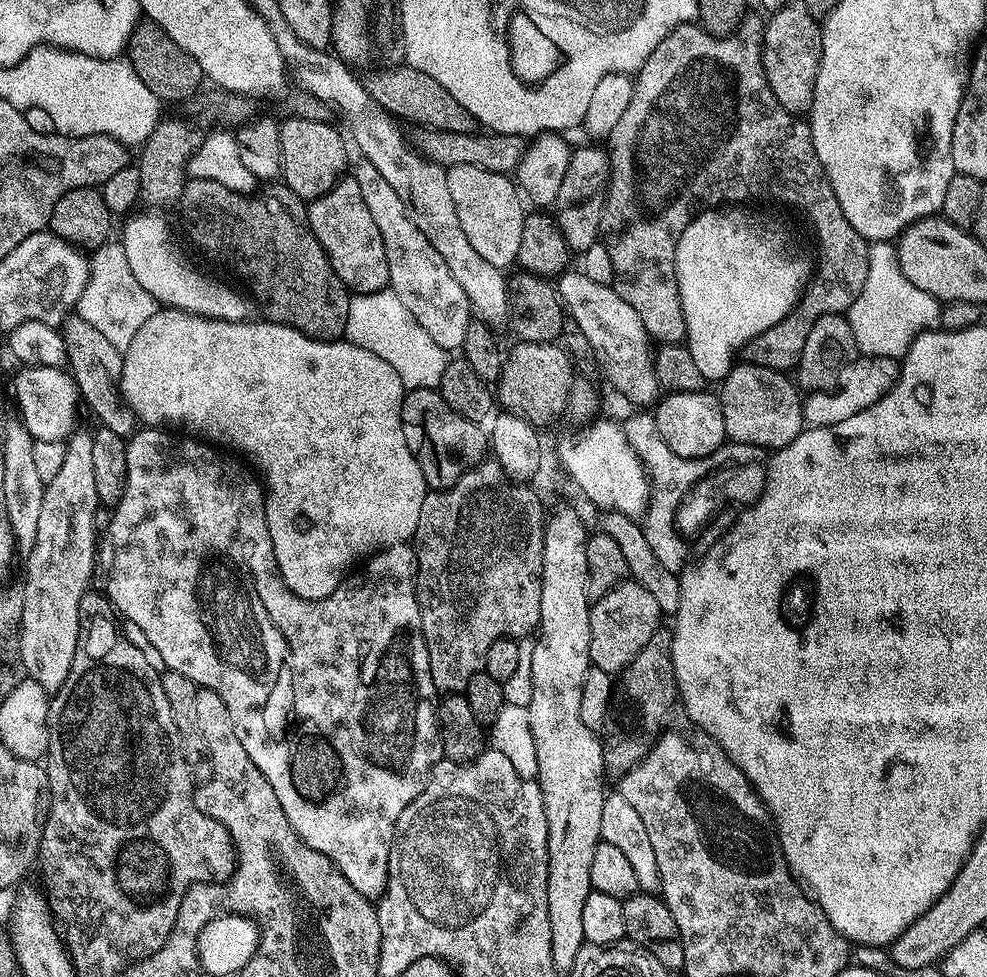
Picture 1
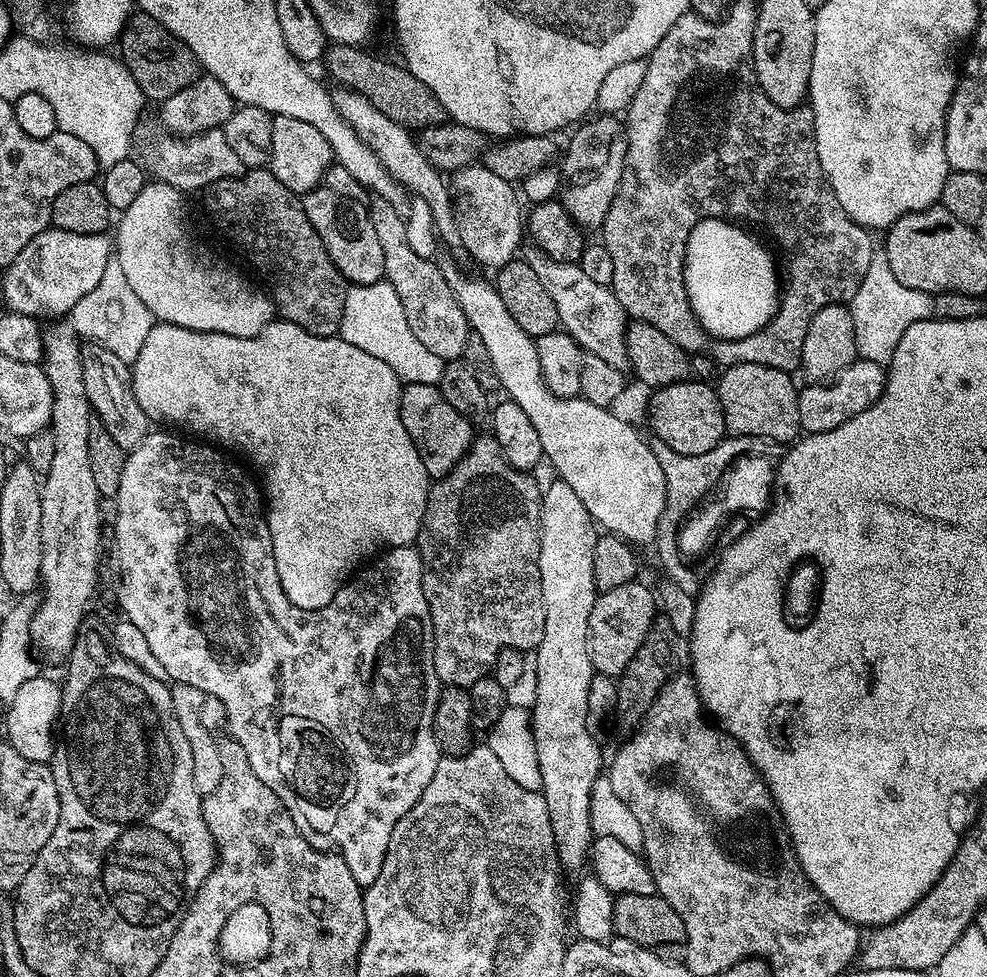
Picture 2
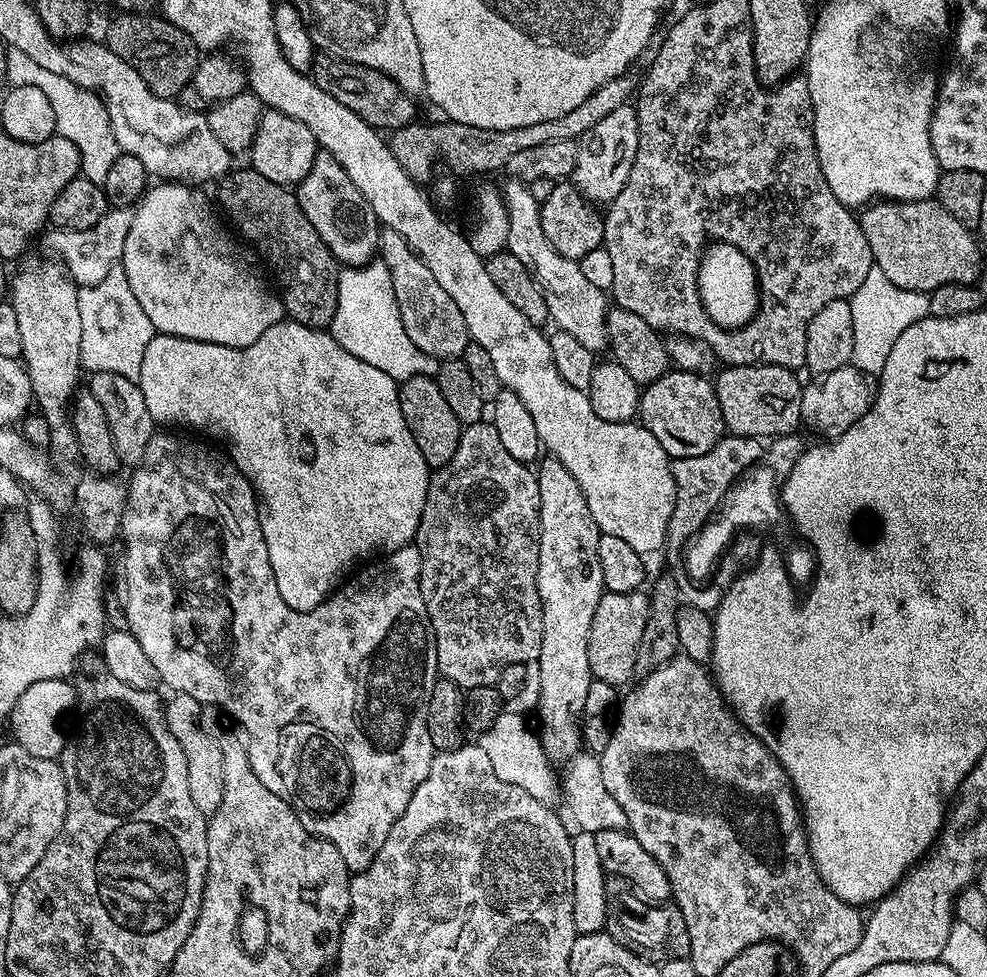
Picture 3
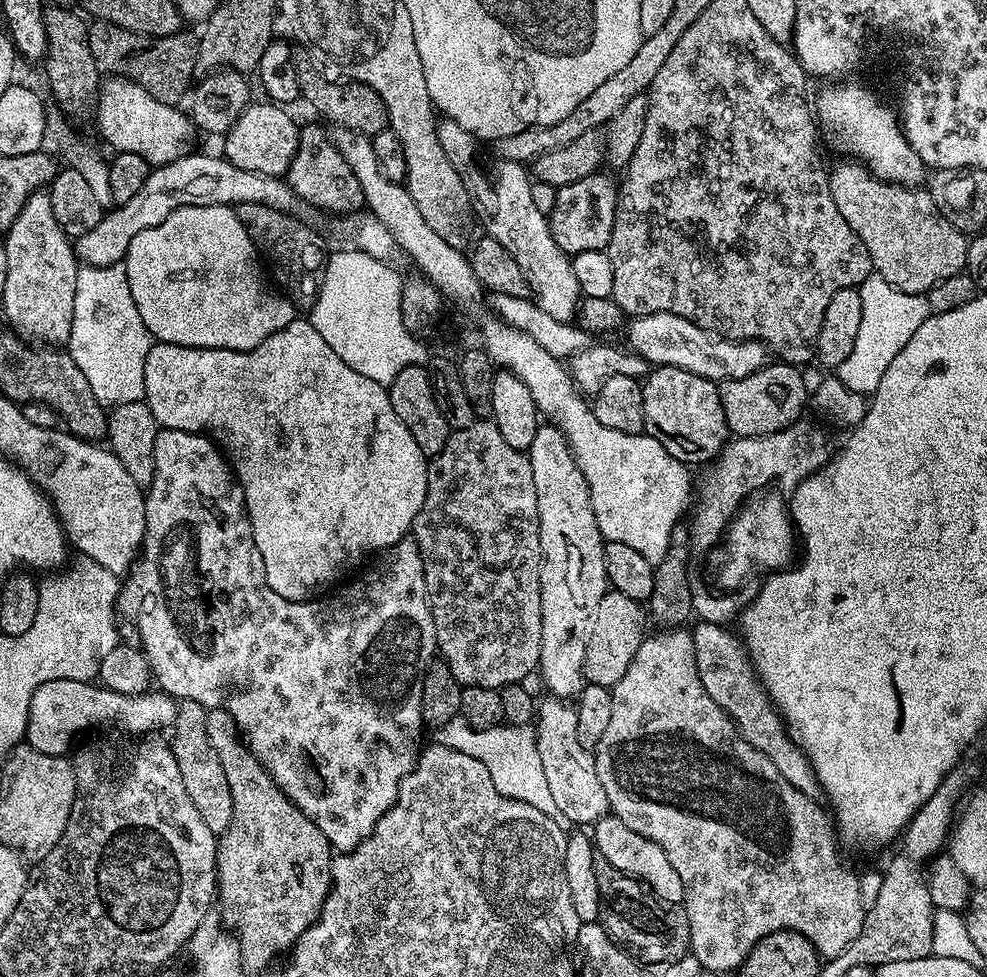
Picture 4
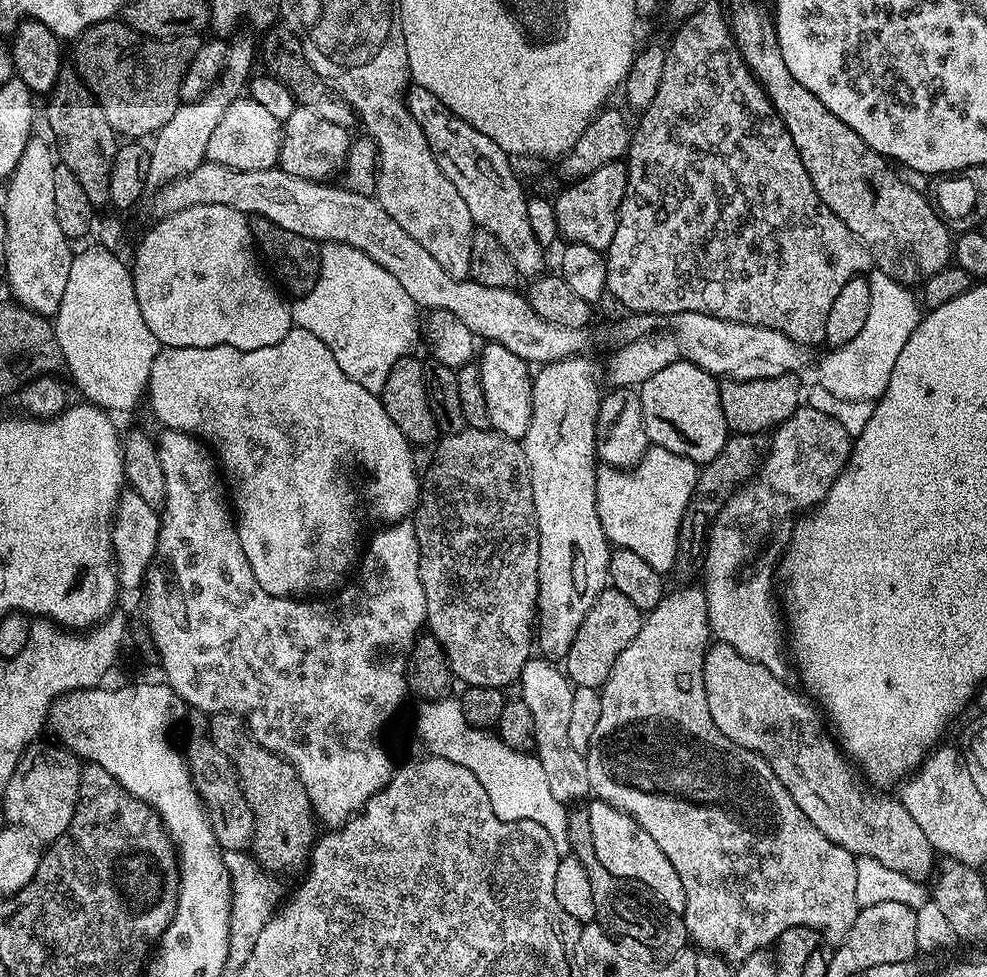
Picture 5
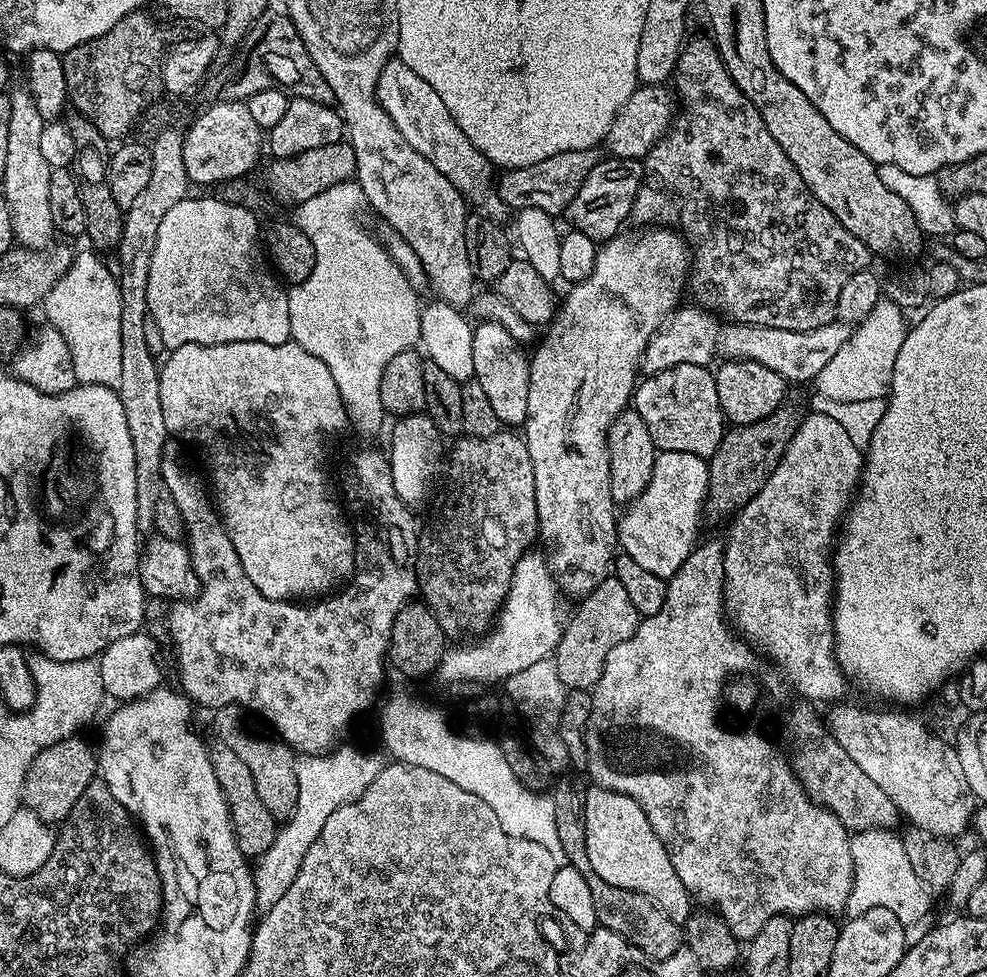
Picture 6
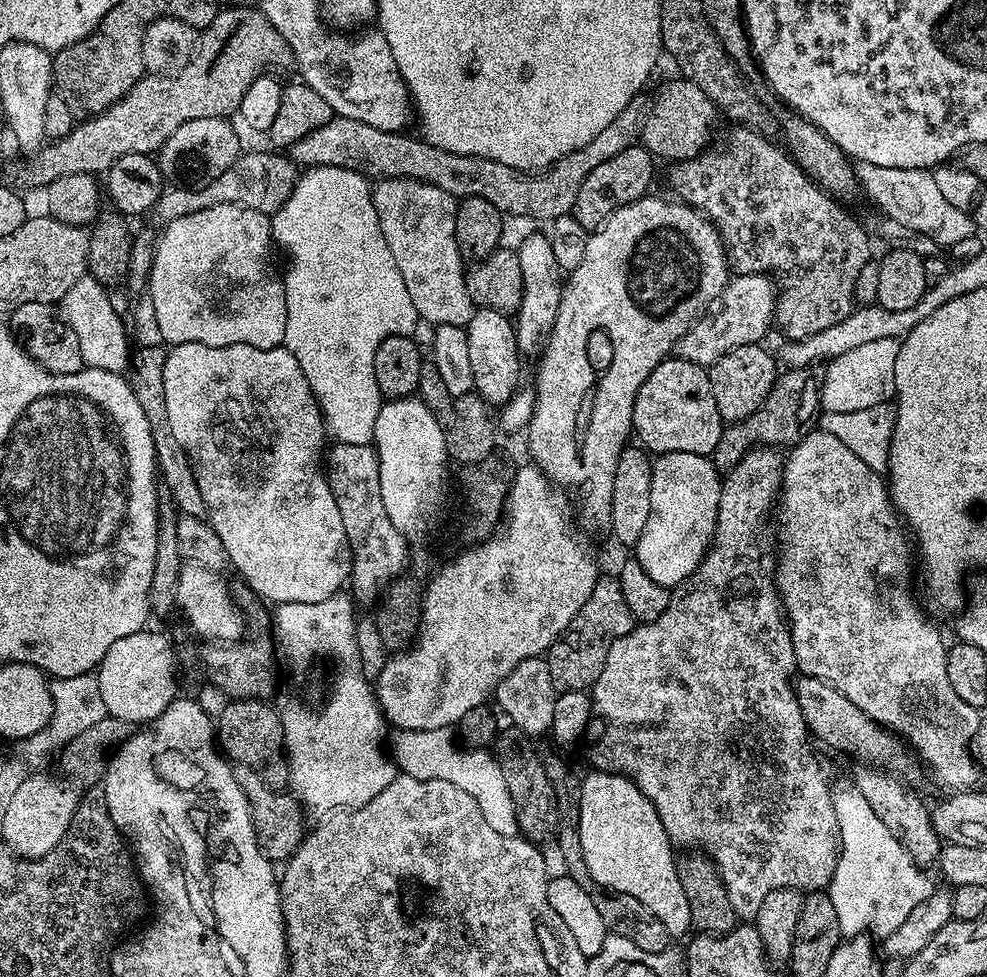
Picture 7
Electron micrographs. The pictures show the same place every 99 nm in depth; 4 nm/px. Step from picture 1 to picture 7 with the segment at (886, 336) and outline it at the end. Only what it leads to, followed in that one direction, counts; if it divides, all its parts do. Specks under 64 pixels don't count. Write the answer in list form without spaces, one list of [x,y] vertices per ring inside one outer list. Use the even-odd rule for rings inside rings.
[[[878,338],[878,342],[865,342],[863,346],[846,350],[846,354],[827,361],[820,385],[821,409],[825,412],[847,414],[891,401],[896,394],[894,362],[898,362],[899,349],[900,340]]]

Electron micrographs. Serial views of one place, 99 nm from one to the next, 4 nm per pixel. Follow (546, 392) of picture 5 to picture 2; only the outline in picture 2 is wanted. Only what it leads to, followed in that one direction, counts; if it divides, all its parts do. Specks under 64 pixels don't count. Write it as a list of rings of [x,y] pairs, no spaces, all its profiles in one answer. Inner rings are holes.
[[[559,478],[553,479],[553,484],[549,488],[543,489],[540,498],[540,557],[538,558],[538,566],[540,567],[540,577],[542,578],[542,606],[544,607],[544,629],[542,630],[542,642],[534,650],[534,681],[537,684],[537,698],[531,706],[530,715],[532,718],[532,733],[534,734],[534,746],[538,750],[538,770],[542,770],[542,786],[540,792],[546,802],[546,810],[550,810],[550,826],[554,826],[554,842],[558,850],[558,858],[560,859],[561,869],[565,873],[579,873],[580,867],[585,867],[586,857],[589,855],[592,847],[593,835],[590,826],[590,794],[594,790],[594,782],[602,775],[602,764],[600,768],[600,747],[598,741],[588,732],[588,723],[586,722],[586,714],[588,707],[586,706],[586,698],[590,698],[590,682],[593,678],[592,663],[590,662],[590,650],[588,649],[588,627],[590,626],[590,610],[594,606],[598,595],[596,583],[594,582],[594,546],[596,545],[596,537],[598,535],[598,525],[593,520],[592,515],[586,510],[586,506],[582,506],[582,498],[578,498],[578,494],[574,494],[574,490],[570,490],[570,486],[564,480]]]

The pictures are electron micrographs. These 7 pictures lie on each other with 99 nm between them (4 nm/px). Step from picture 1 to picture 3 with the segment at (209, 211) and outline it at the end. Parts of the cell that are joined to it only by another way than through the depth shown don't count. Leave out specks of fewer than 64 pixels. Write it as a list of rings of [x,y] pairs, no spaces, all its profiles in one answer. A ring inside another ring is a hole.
[[[251,166],[228,172],[218,185],[216,196],[221,210],[232,219],[231,227],[252,243],[251,251],[268,263],[287,319],[296,320],[302,326],[327,329],[338,302],[338,265],[326,242],[318,238],[318,230],[314,230],[310,218],[302,214],[295,191],[270,182],[270,178],[262,178]]]

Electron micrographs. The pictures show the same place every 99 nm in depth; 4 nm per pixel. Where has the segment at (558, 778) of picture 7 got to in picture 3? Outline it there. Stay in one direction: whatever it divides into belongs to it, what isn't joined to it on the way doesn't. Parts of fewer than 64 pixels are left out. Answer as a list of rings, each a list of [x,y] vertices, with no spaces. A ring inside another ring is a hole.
[[[618,876],[607,877],[606,894],[608,895],[608,919],[613,925],[616,923],[620,927],[619,935],[629,945],[637,949],[645,948],[645,950],[640,949],[645,953],[659,954],[661,957],[673,960],[683,960],[688,957],[690,930],[686,930],[686,918],[682,918],[682,910],[678,910],[675,902],[645,900],[627,880],[622,880]]]

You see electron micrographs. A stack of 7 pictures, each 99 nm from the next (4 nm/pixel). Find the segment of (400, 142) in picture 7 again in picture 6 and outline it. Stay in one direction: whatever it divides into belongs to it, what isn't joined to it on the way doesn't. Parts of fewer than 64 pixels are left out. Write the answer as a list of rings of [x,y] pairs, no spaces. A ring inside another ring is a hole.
[[[596,148],[586,150],[566,150],[562,154],[554,154],[550,158],[542,158],[542,162],[534,162],[534,166],[509,168],[498,176],[498,191],[509,209],[519,210],[524,207],[544,210],[546,214],[559,217],[567,213],[570,202],[574,202],[574,194],[578,194],[582,182],[586,182],[586,174],[594,170],[598,163]]]

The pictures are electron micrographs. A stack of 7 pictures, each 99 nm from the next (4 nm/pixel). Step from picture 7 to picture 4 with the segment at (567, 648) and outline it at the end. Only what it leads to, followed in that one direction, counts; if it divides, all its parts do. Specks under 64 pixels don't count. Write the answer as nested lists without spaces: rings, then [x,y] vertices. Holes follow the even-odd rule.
[[[608,591],[602,602],[598,602],[598,610],[594,614],[594,626],[586,642],[585,681],[611,690],[618,682],[618,678],[626,674],[634,654],[638,654],[638,646],[642,646],[646,635],[644,627],[647,624],[650,624],[650,620],[641,601],[626,598],[626,594],[621,592]]]

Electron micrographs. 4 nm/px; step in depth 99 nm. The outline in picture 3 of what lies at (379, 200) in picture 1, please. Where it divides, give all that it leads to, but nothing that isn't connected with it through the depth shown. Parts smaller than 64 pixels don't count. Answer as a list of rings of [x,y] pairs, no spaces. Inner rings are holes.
[[[381,227],[378,256],[386,266],[386,270],[390,270],[394,298],[398,302],[402,326],[406,330],[406,334],[410,334],[410,342],[414,342],[414,346],[418,346],[418,350],[436,357],[441,362],[463,357],[464,348],[470,343],[470,337],[466,330],[466,322],[462,318],[462,310],[458,310],[458,306],[454,306],[454,298],[450,298],[450,294],[446,294],[446,290],[442,290],[442,286],[438,286],[438,281],[434,278],[434,274],[430,274],[426,262],[420,260],[420,256],[408,245],[406,238],[402,238],[402,234],[398,234],[398,230]]]

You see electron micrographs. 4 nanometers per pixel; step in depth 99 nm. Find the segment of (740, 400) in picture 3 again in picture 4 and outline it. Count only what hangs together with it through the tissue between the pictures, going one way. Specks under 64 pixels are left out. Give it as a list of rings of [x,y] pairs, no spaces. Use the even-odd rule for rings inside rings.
[[[769,362],[754,374],[746,374],[746,378],[721,380],[718,387],[729,433],[736,438],[774,434],[797,423],[804,412],[804,401],[809,399],[803,389],[801,369],[797,365],[783,362]]]

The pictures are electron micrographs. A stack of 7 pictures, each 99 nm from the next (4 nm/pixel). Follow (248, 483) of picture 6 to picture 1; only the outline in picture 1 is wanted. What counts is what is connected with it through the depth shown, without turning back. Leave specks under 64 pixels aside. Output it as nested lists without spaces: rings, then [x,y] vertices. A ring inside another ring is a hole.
[[[161,307],[141,326],[138,334],[134,334],[130,346],[123,349],[124,365],[120,391],[136,413],[137,421],[148,426],[163,426],[168,430],[183,430],[193,437],[203,438],[225,449],[237,448],[241,457],[249,456],[253,460],[251,463],[258,472],[260,467],[259,475],[266,489],[266,526],[270,530],[270,542],[276,565],[280,567],[280,577],[286,582],[286,586],[299,596],[307,600],[321,600],[329,596],[361,562],[395,544],[409,543],[415,537],[418,514],[430,489],[422,474],[422,466],[418,466],[416,461],[416,453],[412,445],[406,442],[406,434],[402,430],[402,402],[406,389],[402,378],[398,378],[398,373],[395,372],[394,366],[390,366],[390,362],[378,358],[378,354],[370,354],[370,350],[362,350],[362,346],[347,339],[315,340],[281,324],[252,323],[243,320],[211,320],[178,308]]]

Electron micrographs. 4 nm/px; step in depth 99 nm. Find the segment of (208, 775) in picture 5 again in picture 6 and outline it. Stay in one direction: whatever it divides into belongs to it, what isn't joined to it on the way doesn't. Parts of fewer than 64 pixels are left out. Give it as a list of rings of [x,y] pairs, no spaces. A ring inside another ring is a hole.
[[[213,739],[208,744],[210,766],[214,766],[214,775],[218,778],[218,786],[222,786],[222,794],[228,803],[228,813],[232,819],[232,829],[238,842],[238,850],[249,858],[266,854],[270,846],[274,846],[274,838],[278,831],[278,820],[266,810],[262,798],[258,798],[258,790],[254,787],[254,778],[250,778],[250,769],[244,765],[242,758],[226,746],[226,742]]]

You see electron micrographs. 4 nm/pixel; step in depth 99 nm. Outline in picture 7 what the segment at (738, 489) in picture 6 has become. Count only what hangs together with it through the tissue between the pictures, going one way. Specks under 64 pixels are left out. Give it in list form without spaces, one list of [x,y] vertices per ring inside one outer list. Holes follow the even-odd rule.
[[[815,367],[788,368],[785,373],[785,376],[784,373],[777,375],[766,402],[762,402],[757,412],[750,414],[750,418],[737,420],[725,427],[722,438],[710,457],[717,469],[733,468],[752,448],[767,446],[777,450],[791,449],[807,432],[813,431],[821,411],[821,373]]]

